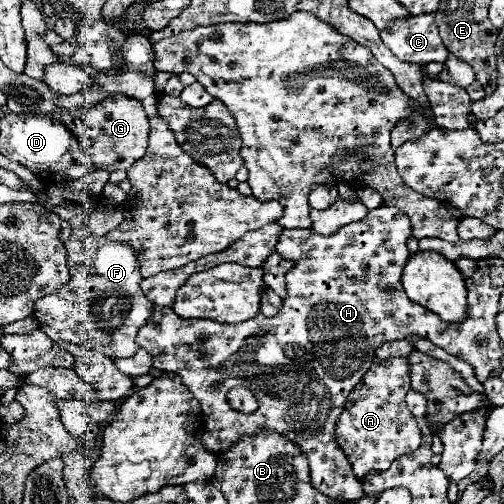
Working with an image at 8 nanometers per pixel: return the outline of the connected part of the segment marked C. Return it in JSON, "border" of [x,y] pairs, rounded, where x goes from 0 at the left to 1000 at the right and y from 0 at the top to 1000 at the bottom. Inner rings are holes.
{"border":[[[831,30],[808,42],[784,42],[764,62],[756,62],[756,77],[784,113],[808,125],[883,125],[883,113],[891,109],[883,89],[875,85],[859,30]]]}

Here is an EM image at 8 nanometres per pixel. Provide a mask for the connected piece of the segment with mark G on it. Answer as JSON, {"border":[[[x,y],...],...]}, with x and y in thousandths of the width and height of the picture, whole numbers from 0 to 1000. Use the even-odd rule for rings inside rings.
{"border":[[[220,188],[204,196],[196,208],[181,212],[165,232],[177,272],[185,276],[185,292],[177,296],[185,323],[204,339],[252,339],[288,308],[292,268],[296,268],[296,236],[280,212],[280,204],[252,188]]]}

